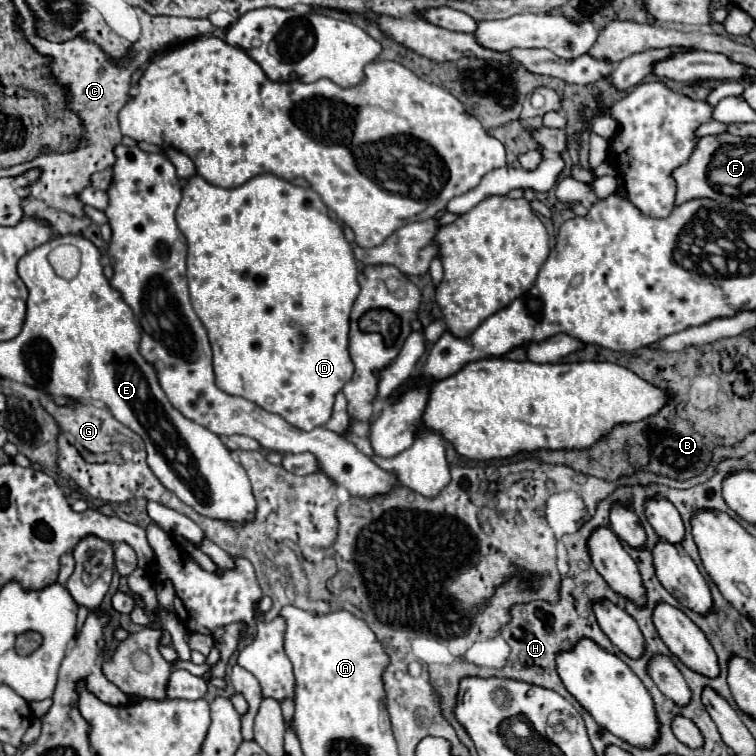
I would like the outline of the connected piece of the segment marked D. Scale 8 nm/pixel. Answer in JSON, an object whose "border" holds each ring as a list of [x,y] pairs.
{"border":[[[258,174],[232,190],[210,186],[202,176],[192,176],[182,190],[182,202],[178,204],[176,210],[176,222],[188,242],[190,300],[208,332],[208,340],[214,354],[212,366],[214,366],[216,386],[230,396],[246,398],[268,412],[280,414],[286,422],[290,422],[300,430],[312,430],[316,426],[324,426],[332,414],[334,396],[342,390],[342,386],[350,380],[350,374],[354,372],[354,364],[350,362],[348,356],[348,330],[350,330],[350,310],[360,292],[356,280],[358,266],[352,256],[352,248],[346,242],[342,228],[328,216],[328,208],[324,206],[324,202],[318,198],[318,194],[312,188],[294,186],[292,182],[278,178],[274,174]]]}

